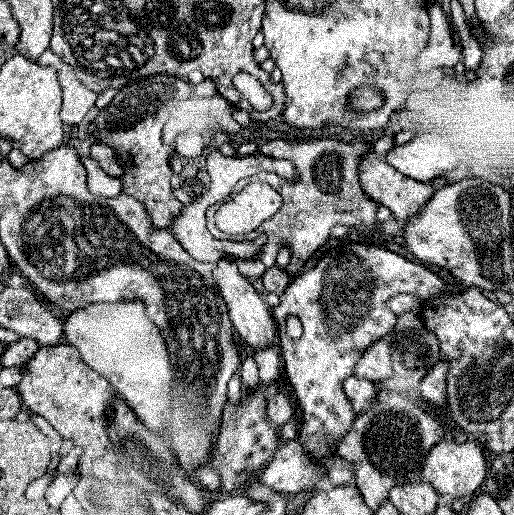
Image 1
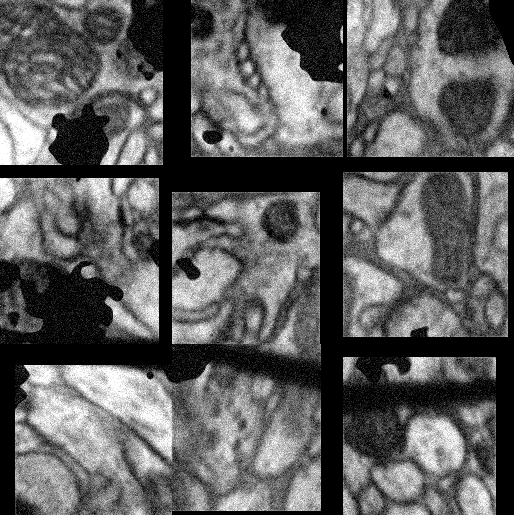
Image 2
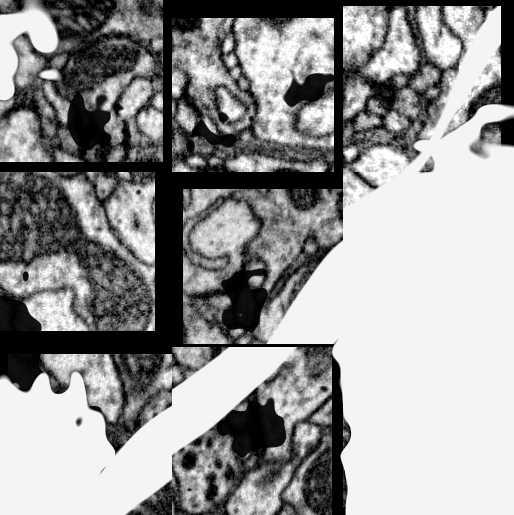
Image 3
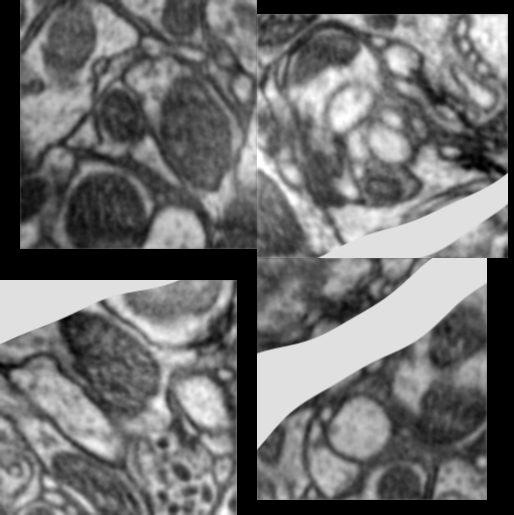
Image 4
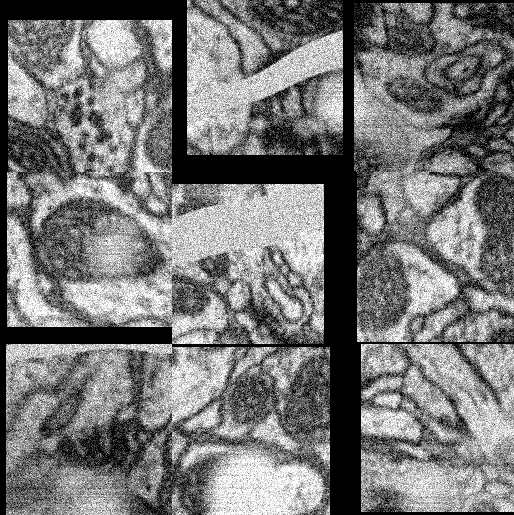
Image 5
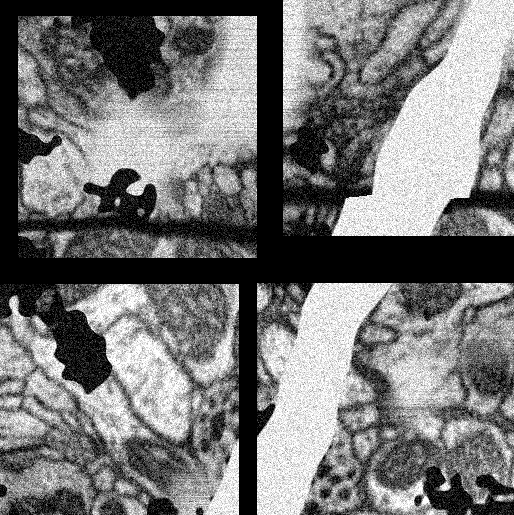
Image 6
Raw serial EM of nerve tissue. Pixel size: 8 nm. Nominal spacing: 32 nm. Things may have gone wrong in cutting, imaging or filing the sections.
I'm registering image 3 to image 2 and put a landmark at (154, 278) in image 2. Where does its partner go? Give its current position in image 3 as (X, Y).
(144, 204)

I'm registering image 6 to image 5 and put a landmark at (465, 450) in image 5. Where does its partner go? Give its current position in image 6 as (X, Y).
(90, 446)

